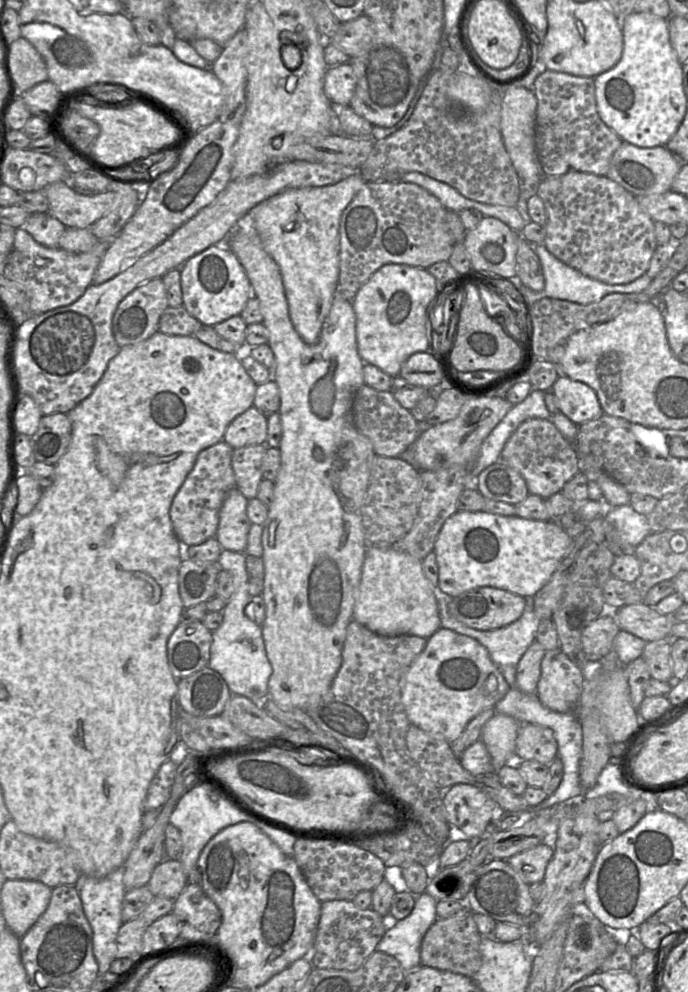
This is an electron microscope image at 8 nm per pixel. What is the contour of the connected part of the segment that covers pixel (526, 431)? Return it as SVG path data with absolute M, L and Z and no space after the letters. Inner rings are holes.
M528 419L521 423L505 443L500 460L525 480L529 494L543 499L562 491L565 484L580 472L578 453L551 420Z

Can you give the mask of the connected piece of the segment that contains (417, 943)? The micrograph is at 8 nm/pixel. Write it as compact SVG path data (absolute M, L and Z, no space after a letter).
M427 893L415 900L412 912L388 929L376 950L396 958L405 972L420 964L420 947L428 929L437 920L437 901Z

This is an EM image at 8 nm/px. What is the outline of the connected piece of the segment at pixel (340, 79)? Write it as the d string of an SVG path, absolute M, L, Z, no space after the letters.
M350 63L329 67L324 78L324 93L334 106L348 106L356 88L356 75Z

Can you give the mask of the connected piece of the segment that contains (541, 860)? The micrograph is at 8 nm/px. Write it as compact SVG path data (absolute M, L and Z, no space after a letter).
M545 844L520 852L506 861L528 885L542 882L549 861L554 855L554 849Z

